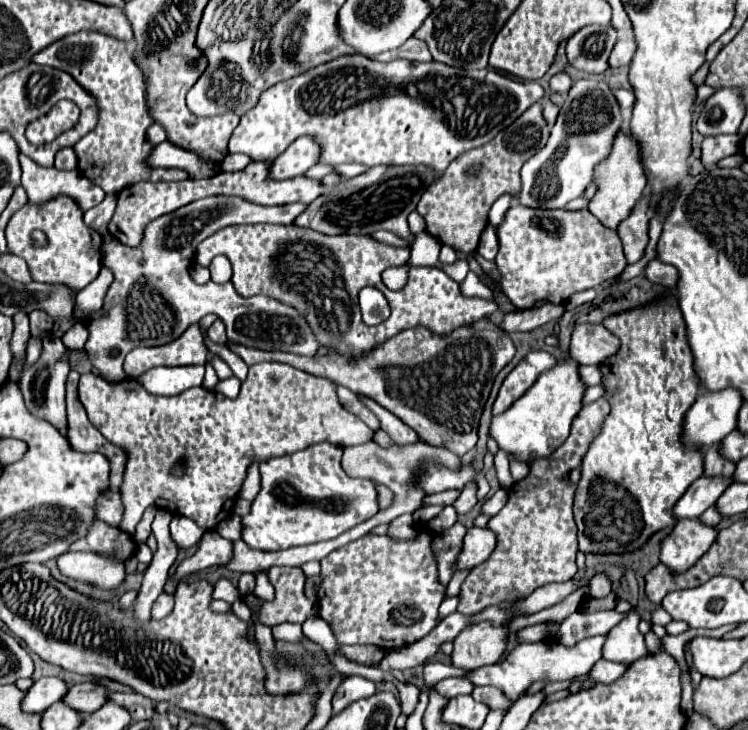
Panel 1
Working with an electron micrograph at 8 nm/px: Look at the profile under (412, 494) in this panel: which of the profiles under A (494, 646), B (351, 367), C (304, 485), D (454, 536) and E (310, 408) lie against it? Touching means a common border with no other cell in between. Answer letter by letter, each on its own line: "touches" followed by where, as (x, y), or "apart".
A: apart
B: touches (442, 447)
C: touches (352, 476)
D: apart
E: touches (358, 444)

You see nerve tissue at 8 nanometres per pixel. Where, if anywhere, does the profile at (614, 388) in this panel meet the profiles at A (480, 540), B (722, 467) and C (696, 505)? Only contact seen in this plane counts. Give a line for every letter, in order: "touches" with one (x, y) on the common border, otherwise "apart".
A: apart
B: touches (703, 463)
C: touches (682, 496)

